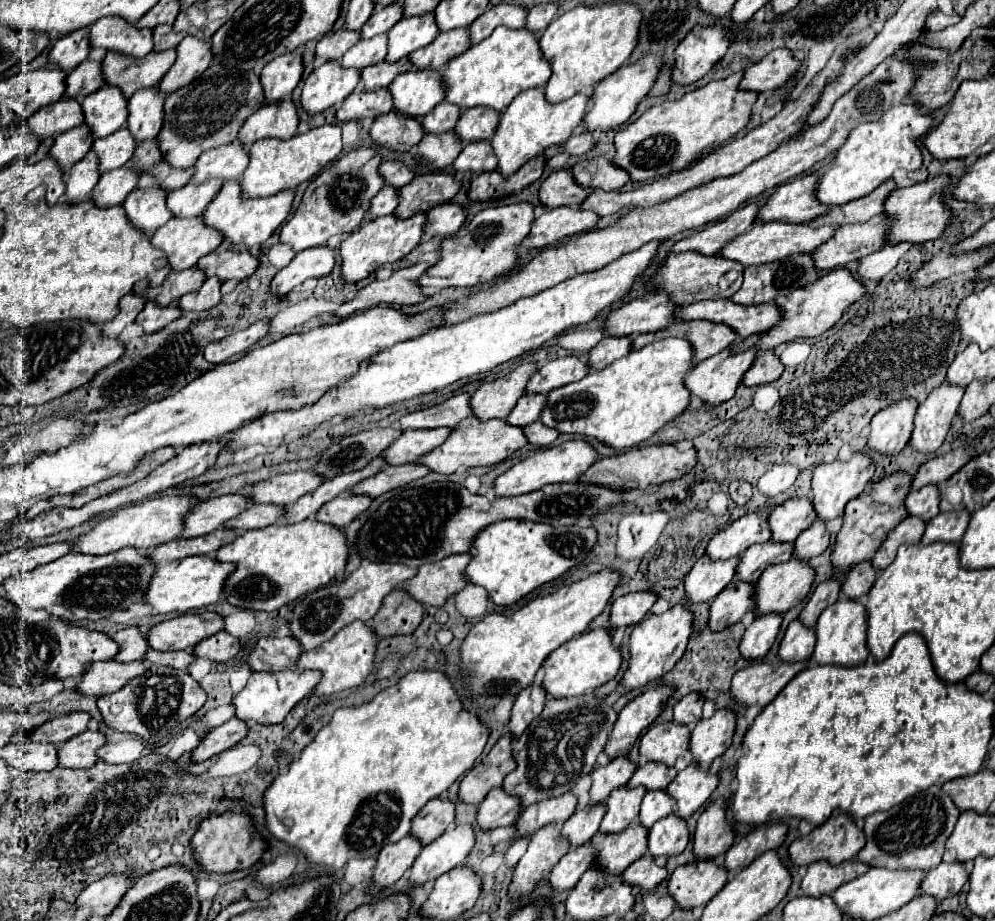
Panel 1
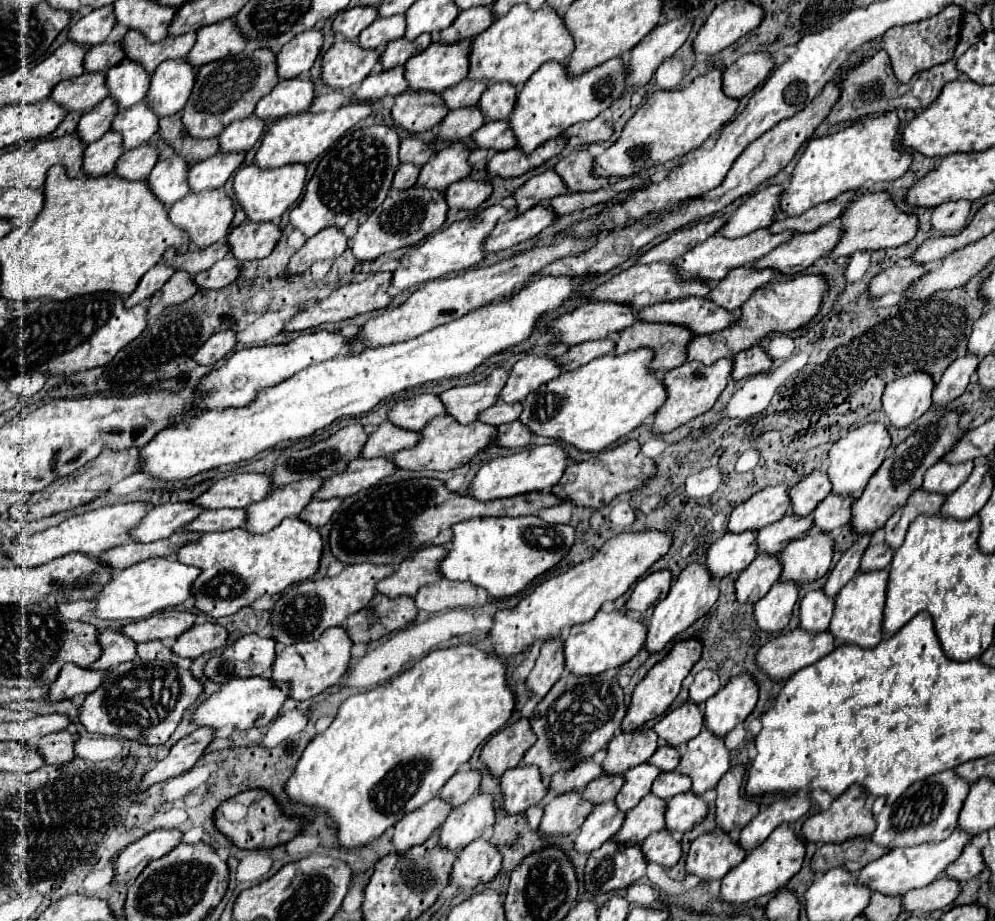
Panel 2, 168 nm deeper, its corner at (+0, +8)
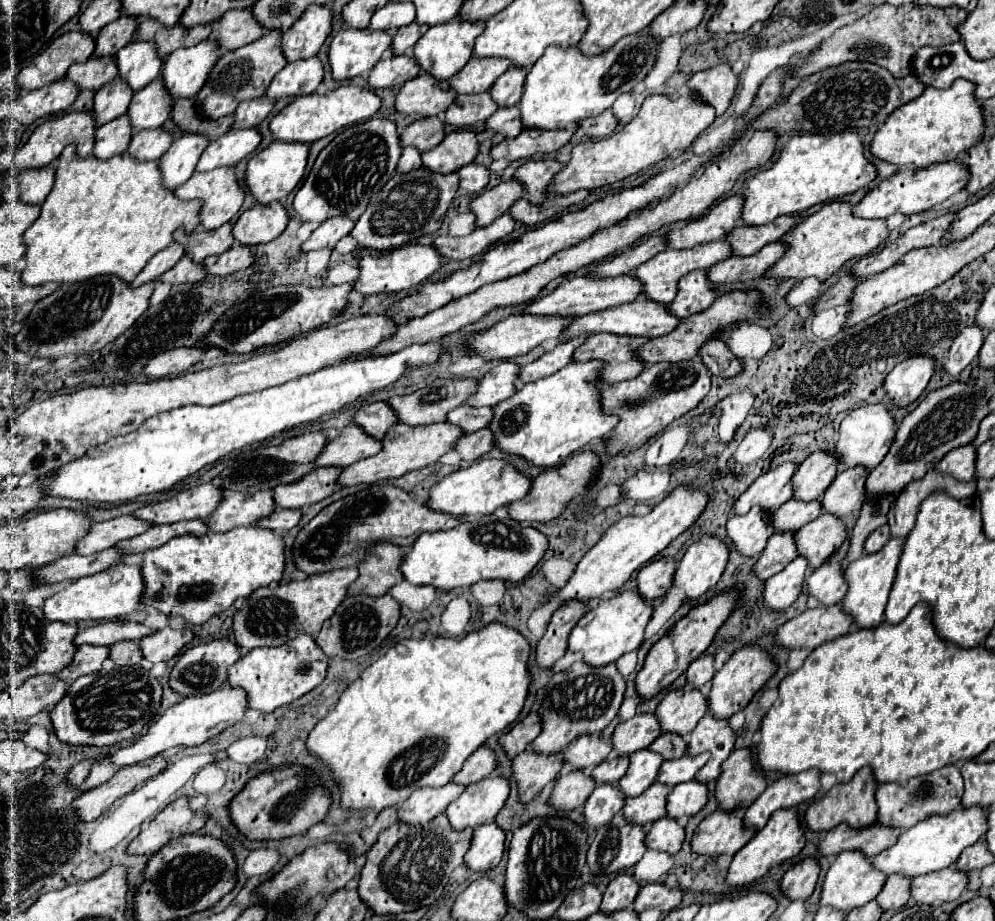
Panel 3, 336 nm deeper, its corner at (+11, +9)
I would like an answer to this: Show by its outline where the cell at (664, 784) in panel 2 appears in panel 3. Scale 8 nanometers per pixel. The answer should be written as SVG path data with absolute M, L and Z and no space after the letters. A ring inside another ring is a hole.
M703 753L699 757L681 757L673 761L663 761L657 773L657 781L673 789L677 783L693 779L695 773L701 769L701 765L705 765L707 759L709 759L709 753Z

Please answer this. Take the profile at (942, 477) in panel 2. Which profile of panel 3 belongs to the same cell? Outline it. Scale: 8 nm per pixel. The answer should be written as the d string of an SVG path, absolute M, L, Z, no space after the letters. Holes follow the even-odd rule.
M965 445L949 451L933 469L953 475L957 481L971 481L975 477L975 447Z

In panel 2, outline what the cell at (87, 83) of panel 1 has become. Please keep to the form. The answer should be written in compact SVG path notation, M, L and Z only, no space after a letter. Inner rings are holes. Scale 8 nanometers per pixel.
M102 42L102 44L96 44L92 46L88 52L86 52L86 72L96 72L96 70L108 70L110 66L116 66L124 60L124 50L118 42L114 44L108 44L108 42Z

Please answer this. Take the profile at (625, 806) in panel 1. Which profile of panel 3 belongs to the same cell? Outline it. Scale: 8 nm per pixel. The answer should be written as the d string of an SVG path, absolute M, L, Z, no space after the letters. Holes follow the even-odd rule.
M641 749L641 751L633 753L629 757L629 769L627 769L625 777L617 783L617 789L625 797L641 795L647 787L653 785L661 763L663 763L663 759L657 757L657 753L653 753L649 749Z

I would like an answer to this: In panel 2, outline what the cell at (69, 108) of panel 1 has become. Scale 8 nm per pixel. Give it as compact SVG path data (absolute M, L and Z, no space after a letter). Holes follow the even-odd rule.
M84 72L78 78L60 82L50 94L50 98L70 112L88 112L106 96L106 72Z

